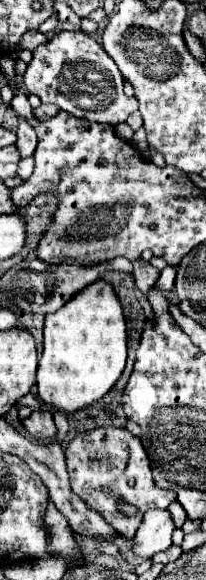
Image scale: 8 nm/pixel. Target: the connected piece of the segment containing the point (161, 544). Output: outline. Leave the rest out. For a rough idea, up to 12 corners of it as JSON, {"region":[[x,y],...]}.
{"region":[[151,509],[133,537],[131,551],[151,557],[173,545],[169,511]]}

